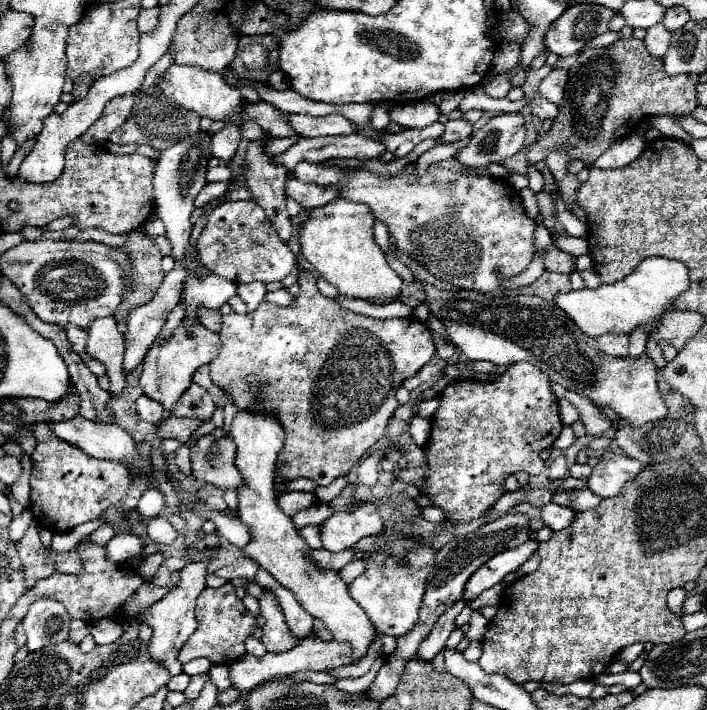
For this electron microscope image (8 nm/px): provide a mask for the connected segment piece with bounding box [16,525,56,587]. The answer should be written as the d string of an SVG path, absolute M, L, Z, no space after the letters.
M32 525L26 531L26 535L16 543L16 549L18 549L22 565L24 565L24 575L26 575L28 587L32 587L38 579L44 579L54 573L56 563L54 563L52 551L42 545L36 525Z

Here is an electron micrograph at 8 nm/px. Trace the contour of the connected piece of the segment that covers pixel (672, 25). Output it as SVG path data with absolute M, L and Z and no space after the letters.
M676 7L676 9L668 9L662 17L662 25L668 31L678 31L688 23L688 11L684 11L684 7Z

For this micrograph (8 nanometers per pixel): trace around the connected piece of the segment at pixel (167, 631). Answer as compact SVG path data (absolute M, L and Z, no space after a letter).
M210 553L208 557L204 557L202 561L192 561L186 567L180 569L180 581L174 589L170 589L170 593L166 593L160 601L156 601L150 609L146 609L140 619L146 621L154 633L150 639L150 655L156 657L158 661L164 661L170 675L178 675L182 673L182 665L176 659L176 651L188 641L188 637L196 631L196 615L194 615L194 607L196 607L196 599L198 595L206 589L206 575L208 575L208 565L214 559L216 553Z

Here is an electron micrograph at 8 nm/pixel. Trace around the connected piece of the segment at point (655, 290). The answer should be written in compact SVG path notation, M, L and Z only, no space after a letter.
M650 257L650 259L644 259L622 281L600 285L598 289L586 287L586 289L576 289L568 293L558 293L554 297L554 303L586 335L598 337L598 335L604 335L604 331L616 331L616 333L628 335L638 325L646 325L648 331L652 331L660 315L672 303L672 299L676 299L676 295L680 295L684 289L688 289L688 269L684 263L668 261L664 257Z

